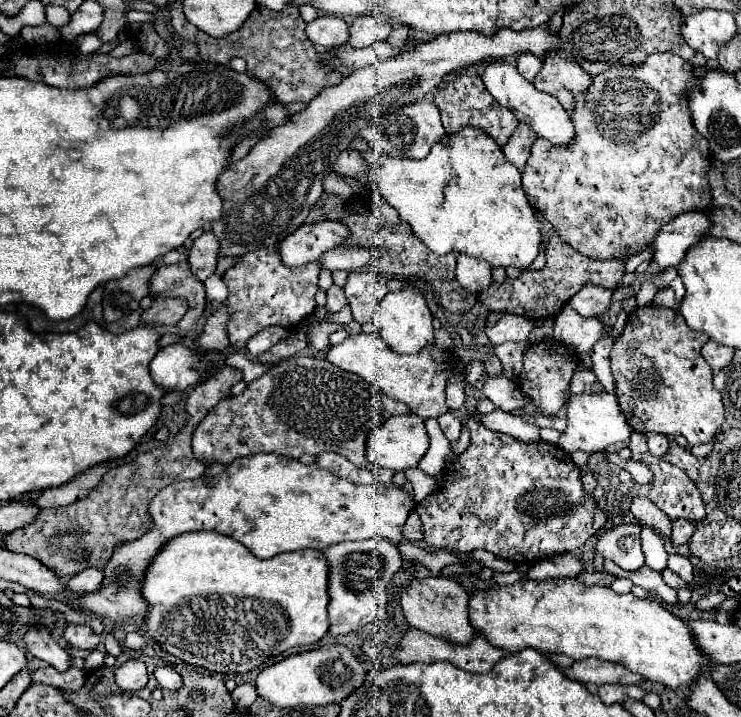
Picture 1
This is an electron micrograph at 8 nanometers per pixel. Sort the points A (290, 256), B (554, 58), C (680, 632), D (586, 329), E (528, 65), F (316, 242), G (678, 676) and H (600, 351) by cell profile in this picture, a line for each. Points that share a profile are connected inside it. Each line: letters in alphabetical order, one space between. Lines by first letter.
A F
B
C G
D
E
H

